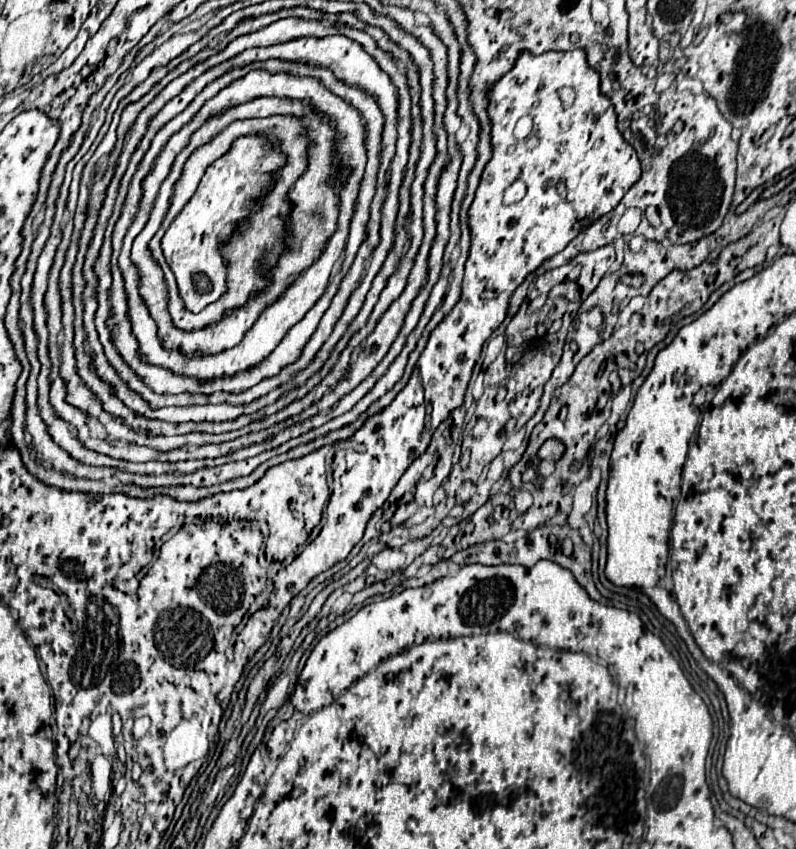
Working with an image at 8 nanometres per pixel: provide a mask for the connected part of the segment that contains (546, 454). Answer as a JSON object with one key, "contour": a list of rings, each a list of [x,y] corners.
{"contour":[[[548,439],[540,449],[538,449],[538,457],[546,459],[546,461],[558,461],[564,455],[566,447],[560,439]]]}

